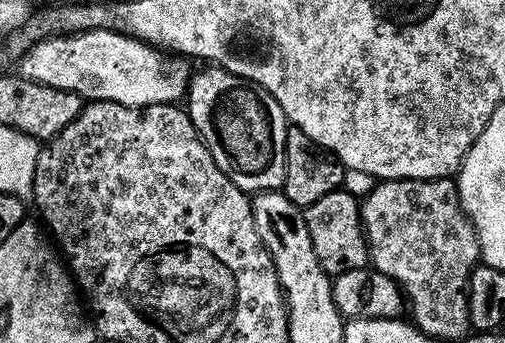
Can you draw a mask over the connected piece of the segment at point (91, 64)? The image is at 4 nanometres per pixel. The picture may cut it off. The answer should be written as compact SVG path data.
M121 31L60 34L39 39L33 46L22 59L20 74L56 89L68 89L86 101L99 99L129 107L178 103L190 85L192 71L186 68L185 58L167 57L159 48Z

